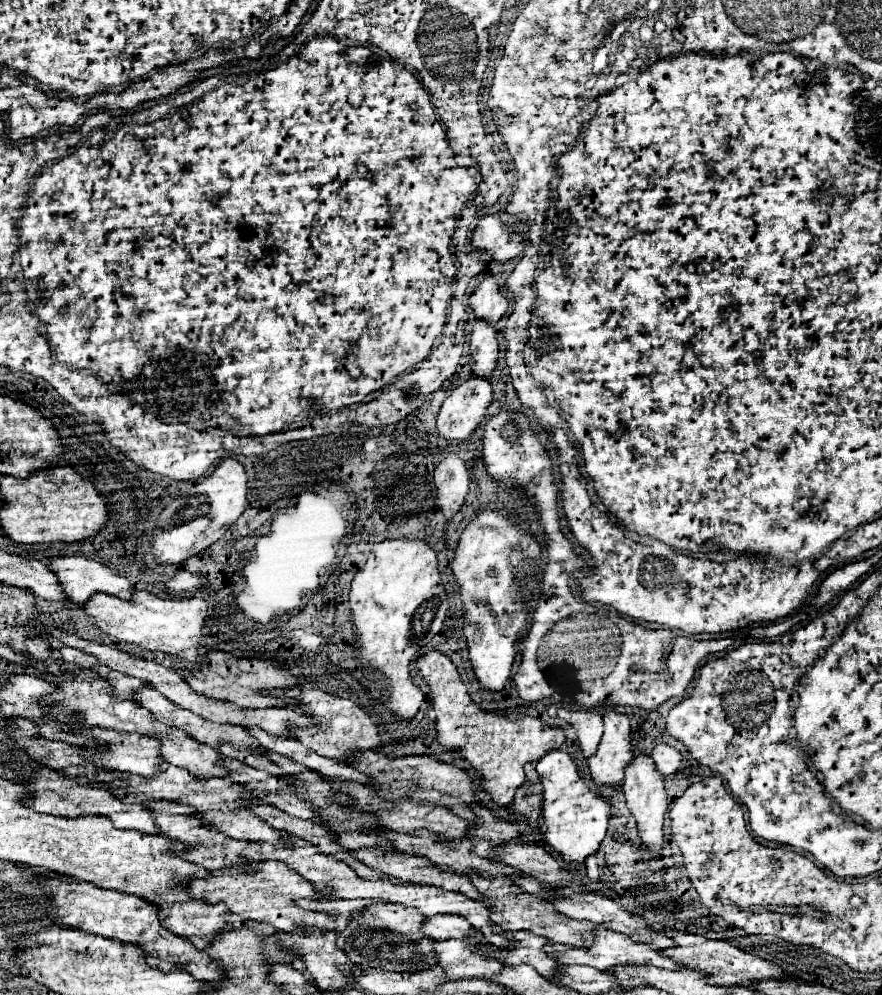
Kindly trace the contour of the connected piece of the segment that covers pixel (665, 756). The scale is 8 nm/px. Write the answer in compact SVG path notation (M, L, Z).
M658 744L654 750L652 750L652 758L656 762L656 770L664 776L672 776L678 772L680 768L680 760L682 760L682 754L668 746L668 744Z

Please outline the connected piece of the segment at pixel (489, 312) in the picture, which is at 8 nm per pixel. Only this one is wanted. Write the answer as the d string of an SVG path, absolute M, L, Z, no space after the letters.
M486 274L486 278L480 282L480 286L470 296L470 308L474 310L478 320L496 324L508 310L508 300L504 298L496 278L492 274Z

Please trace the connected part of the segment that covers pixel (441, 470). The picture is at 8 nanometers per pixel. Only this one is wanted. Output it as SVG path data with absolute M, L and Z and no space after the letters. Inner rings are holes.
M446 454L434 470L434 484L438 492L438 508L444 514L444 522L450 524L464 506L464 498L468 494L470 474L466 464L456 454Z

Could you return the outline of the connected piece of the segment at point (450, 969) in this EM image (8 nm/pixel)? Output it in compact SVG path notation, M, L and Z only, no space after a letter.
M446 940L436 942L434 952L438 954L438 964L446 970L446 978L494 978L504 964L496 958L486 958L476 954L472 946L464 946L462 940Z

